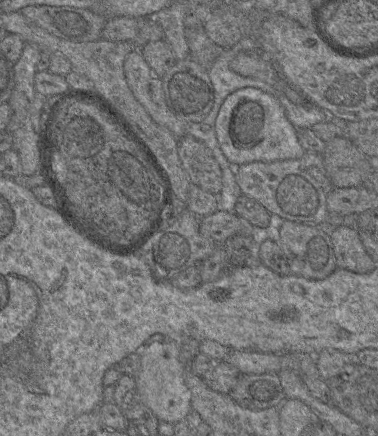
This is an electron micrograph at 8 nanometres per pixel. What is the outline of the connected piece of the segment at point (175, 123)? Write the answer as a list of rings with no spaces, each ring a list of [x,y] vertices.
[[[139,48],[126,57],[124,74],[134,97],[157,124],[167,128],[177,138],[187,134],[187,124],[167,106],[162,80],[154,75]]]

